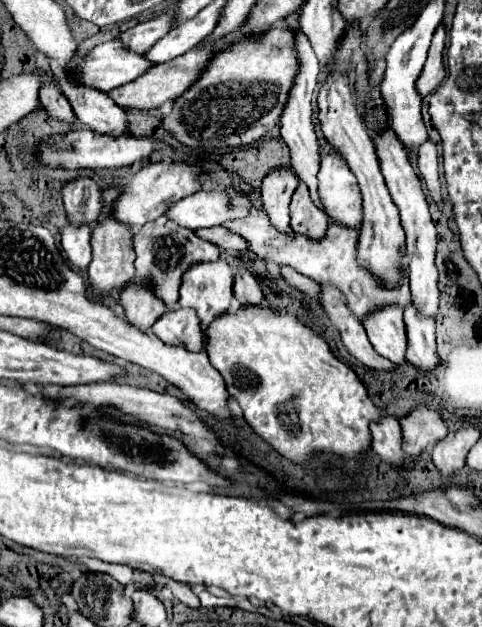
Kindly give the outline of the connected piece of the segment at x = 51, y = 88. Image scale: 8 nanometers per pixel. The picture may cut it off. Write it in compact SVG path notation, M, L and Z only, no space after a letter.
M46 84L40 90L40 102L42 102L42 108L48 112L50 118L54 118L58 122L68 122L68 124L78 122L68 98L64 98L64 94L62 94L62 90L58 86Z

